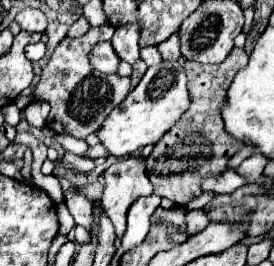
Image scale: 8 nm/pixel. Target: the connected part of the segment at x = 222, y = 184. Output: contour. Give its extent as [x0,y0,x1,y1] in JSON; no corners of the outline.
[201,169,249,193]

